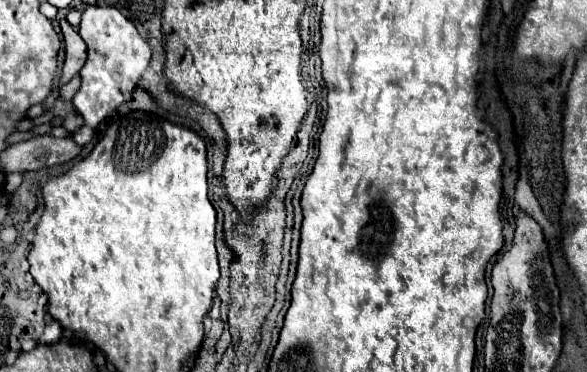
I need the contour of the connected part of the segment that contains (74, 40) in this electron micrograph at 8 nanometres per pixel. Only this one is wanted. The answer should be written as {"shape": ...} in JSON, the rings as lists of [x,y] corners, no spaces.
{"shape":[[[67,19],[61,21],[61,31],[63,31],[63,39],[65,39],[65,61],[63,61],[61,83],[69,83],[85,64],[87,47],[85,47],[81,35],[67,23]]]}

